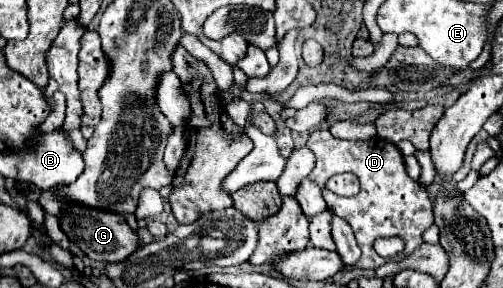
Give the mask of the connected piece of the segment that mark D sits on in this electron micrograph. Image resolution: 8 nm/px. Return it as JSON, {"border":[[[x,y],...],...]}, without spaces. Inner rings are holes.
{"border":[[[315,129],[309,135],[307,147],[315,155],[315,167],[309,173],[309,179],[315,181],[323,189],[323,199],[329,209],[345,219],[361,247],[361,257],[355,265],[343,267],[343,271],[367,271],[385,265],[387,261],[401,261],[411,255],[423,241],[421,235],[433,225],[433,205],[425,189],[421,189],[405,171],[405,161],[401,151],[391,141],[383,141],[381,137],[371,137],[367,141],[349,141],[337,139],[327,129]],[[337,173],[353,173],[359,177],[361,191],[355,197],[339,197],[325,187],[325,183]],[[377,237],[401,237],[405,241],[405,249],[391,259],[383,259],[375,253],[373,241]]]}

